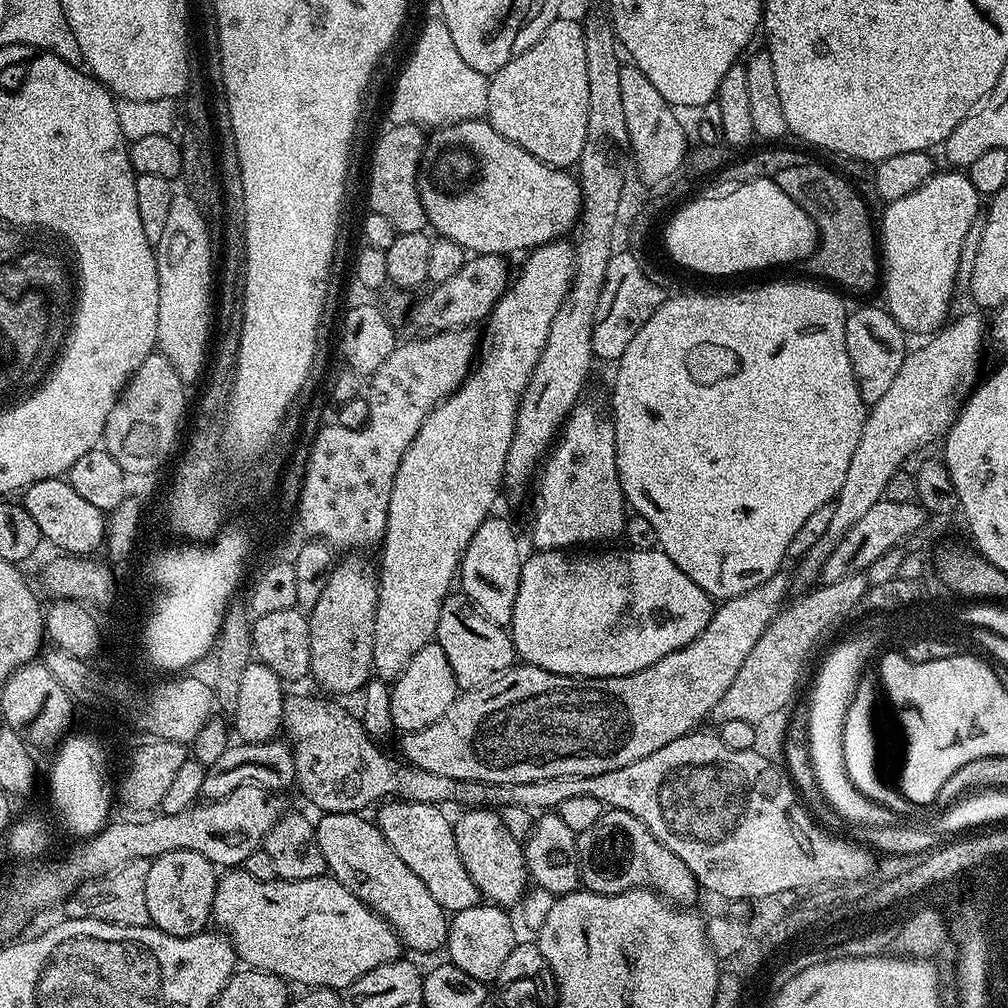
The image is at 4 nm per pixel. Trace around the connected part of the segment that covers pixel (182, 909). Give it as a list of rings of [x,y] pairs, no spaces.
[[[174,850],[156,857],[146,874],[146,910],[151,927],[186,938],[205,931],[212,920],[218,869],[194,850]]]

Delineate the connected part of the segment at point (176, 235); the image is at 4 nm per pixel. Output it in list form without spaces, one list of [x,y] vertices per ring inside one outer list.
[[[187,194],[173,195],[166,231],[154,245],[158,270],[158,352],[171,362],[185,382],[198,379],[204,368],[204,355],[208,352],[208,323],[214,317],[212,240],[208,237],[208,226],[209,221],[191,197]]]

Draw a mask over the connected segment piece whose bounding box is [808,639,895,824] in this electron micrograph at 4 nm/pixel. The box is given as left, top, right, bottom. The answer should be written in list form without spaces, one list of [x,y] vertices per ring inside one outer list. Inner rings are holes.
[[[845,639],[824,660],[820,673],[816,676],[816,689],[812,692],[812,700],[808,704],[808,729],[810,730],[810,754],[814,774],[818,778],[820,791],[824,799],[836,810],[845,821],[863,824],[864,822],[891,822],[895,819],[893,810],[876,804],[862,794],[850,782],[850,775],[846,770],[846,759],[843,754],[843,738],[848,726],[848,712],[852,698],[856,696],[858,686],[871,683],[878,664],[870,653],[869,648],[861,643],[853,643]]]

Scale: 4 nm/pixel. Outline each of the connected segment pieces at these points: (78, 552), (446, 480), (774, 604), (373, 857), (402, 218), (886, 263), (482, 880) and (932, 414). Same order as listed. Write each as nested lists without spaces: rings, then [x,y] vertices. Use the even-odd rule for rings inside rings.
[[[67,479],[43,480],[34,482],[23,489],[22,505],[30,517],[37,523],[41,537],[60,548],[61,553],[73,556],[87,557],[96,547],[103,545],[106,540],[106,513],[98,510],[98,506],[90,506],[86,498],[80,497],[78,490],[70,486]]]
[[[561,238],[553,240],[550,244],[542,244],[538,248],[531,249],[523,257],[525,260],[524,265],[520,268],[520,273],[517,276],[515,273],[511,277],[508,289],[502,293],[500,301],[493,306],[492,311],[486,317],[486,323],[483,325],[483,328],[485,327],[484,336],[482,332],[482,339],[478,344],[478,359],[475,361],[472,371],[468,373],[464,383],[451,396],[441,400],[436,405],[436,409],[425,418],[414,442],[410,442],[410,446],[398,466],[398,474],[394,478],[394,486],[390,490],[388,525],[382,541],[384,553],[380,556],[380,564],[378,563],[378,602],[374,622],[374,662],[372,667],[379,679],[387,682],[396,681],[402,674],[402,670],[406,670],[406,666],[410,666],[410,658],[414,658],[414,654],[418,654],[418,650],[422,650],[422,646],[433,643],[438,626],[438,614],[442,610],[442,602],[453,591],[460,560],[464,557],[464,548],[470,546],[470,538],[474,534],[474,530],[478,530],[478,526],[482,526],[482,522],[488,519],[493,511],[492,503],[495,502],[496,495],[502,492],[506,454],[510,450],[510,442],[514,438],[514,426],[516,425],[516,415],[520,409],[520,399],[524,396],[526,386],[534,374],[534,366],[546,346],[546,338],[550,334],[550,322],[554,322],[554,314],[558,314],[558,306],[562,306],[568,293],[568,287],[572,284],[572,268],[576,264],[576,249],[569,241],[568,244],[566,241],[567,239]]]
[[[784,570],[778,571],[766,582],[762,582],[762,586],[754,586],[754,590],[746,590],[746,594],[738,594],[734,598],[723,601],[713,611],[706,630],[702,634],[698,634],[698,638],[694,638],[694,642],[682,646],[674,654],[666,654],[666,658],[658,658],[658,662],[654,662],[634,674],[581,678],[554,674],[550,670],[542,670],[533,664],[517,663],[509,668],[507,672],[503,672],[490,683],[481,686],[481,688],[475,688],[472,692],[460,692],[455,702],[450,706],[450,710],[446,710],[446,714],[442,714],[442,718],[438,718],[438,722],[426,726],[422,730],[403,733],[399,737],[401,739],[400,748],[404,751],[404,754],[402,754],[403,759],[422,770],[430,770],[430,774],[446,774],[446,778],[477,780],[487,784],[538,782],[542,778],[562,778],[563,776],[597,776],[603,772],[618,770],[630,762],[638,762],[642,758],[654,754],[654,750],[662,750],[662,746],[666,746],[670,742],[688,735],[689,732],[699,729],[703,725],[700,723],[704,719],[707,721],[711,717],[714,706],[719,702],[726,690],[729,689],[734,678],[737,677],[738,670],[742,667],[742,662],[749,657],[750,650],[754,648],[754,644],[758,642],[766,628],[770,626],[777,613],[785,607],[786,599],[784,600],[784,598],[788,594],[788,576],[786,572]]]
[[[325,812],[319,817],[321,820],[315,821],[318,846],[324,855],[327,871],[363,904],[379,913],[395,929],[407,949],[410,947],[416,952],[436,952],[440,948],[441,951],[448,943],[449,913],[438,906],[438,902],[434,902],[430,890],[426,890],[426,882],[422,882],[422,878],[418,878],[418,874],[414,874],[414,870],[410,870],[410,866],[406,866],[406,862],[402,862],[398,854],[394,854],[380,827],[366,817],[367,815],[358,812]]]
[[[393,124],[386,128],[376,140],[372,165],[368,168],[367,207],[382,214],[382,218],[387,218],[396,227],[397,233],[425,231],[429,222],[416,185],[416,177],[420,175],[420,162],[424,159],[425,129],[419,124]]]
[[[960,170],[947,171],[937,171],[918,190],[906,194],[906,198],[891,201],[885,207],[888,209],[884,221],[878,224],[883,303],[908,334],[935,333],[949,319],[948,307],[952,304],[960,255],[976,215],[978,220],[982,212],[982,197],[974,190],[968,175]]]
[[[472,806],[465,812],[468,813],[454,824],[458,858],[462,858],[462,866],[466,866],[466,874],[470,874],[477,893],[497,906],[519,905],[530,884],[528,861],[524,858],[521,841],[506,830],[499,811]]]
[[[960,316],[954,320],[945,323],[931,338],[925,339],[928,341],[921,348],[913,347],[909,351],[886,394],[882,394],[882,398],[878,398],[878,402],[867,409],[862,438],[858,438],[858,446],[854,446],[854,458],[850,458],[850,467],[846,469],[846,482],[842,482],[834,501],[830,526],[826,526],[826,534],[822,534],[822,538],[818,538],[816,545],[799,561],[802,583],[808,584],[819,577],[824,560],[830,558],[834,546],[838,546],[846,530],[850,530],[854,522],[859,522],[868,513],[870,506],[874,506],[874,502],[884,499],[886,482],[890,482],[892,475],[903,465],[900,463],[910,459],[919,448],[934,443],[936,439],[937,443],[947,436],[958,415],[960,391],[968,387],[971,389],[977,383],[976,375],[980,372],[980,351],[984,348],[984,340],[986,344],[986,320],[980,316]]]

